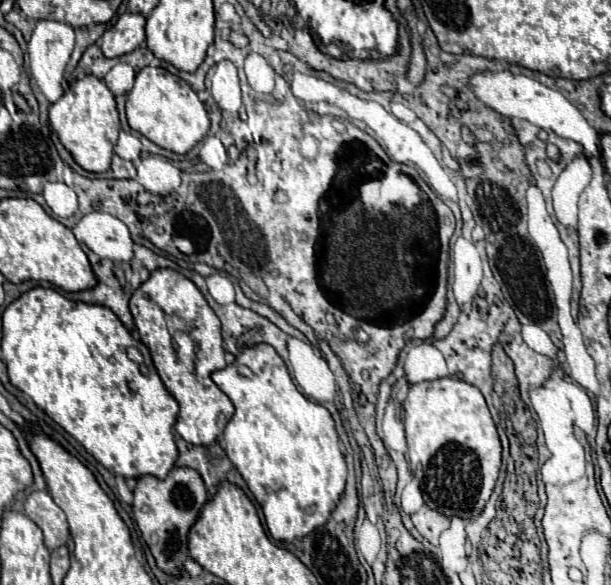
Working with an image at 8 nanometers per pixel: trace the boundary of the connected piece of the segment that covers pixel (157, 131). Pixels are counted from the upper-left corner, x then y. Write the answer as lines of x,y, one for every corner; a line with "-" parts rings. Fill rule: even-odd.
148,66
136,74
134,88
128,92
126,118
132,130
140,132
160,148
172,150
176,154
188,152
196,142
200,142
210,128
210,120
204,104
196,92
178,76
170,74
166,68

